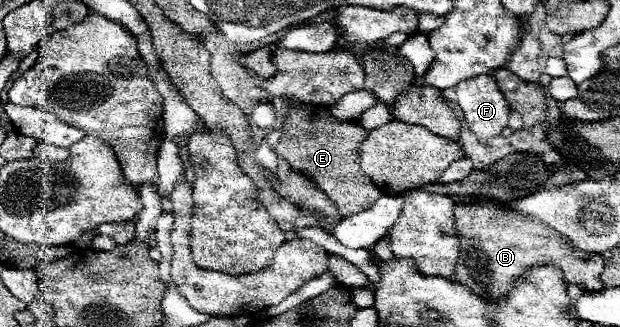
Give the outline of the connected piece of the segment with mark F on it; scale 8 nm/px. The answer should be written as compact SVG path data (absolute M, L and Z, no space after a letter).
M478 75L456 85L456 101L464 111L468 129L480 139L500 135L508 125L510 105L492 75Z

